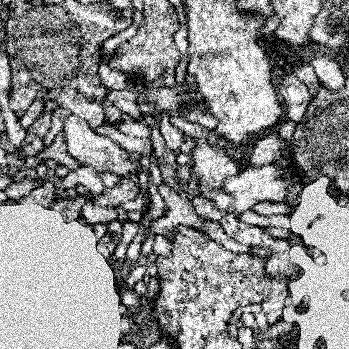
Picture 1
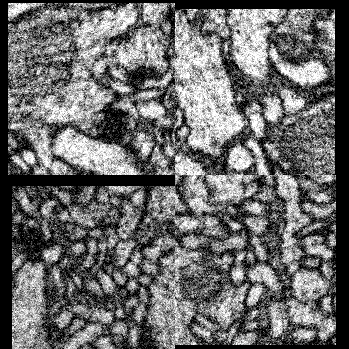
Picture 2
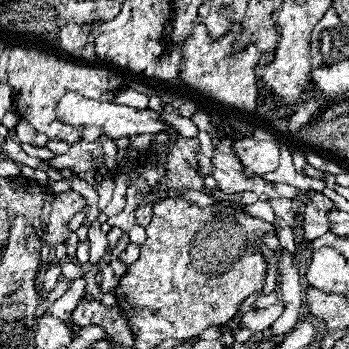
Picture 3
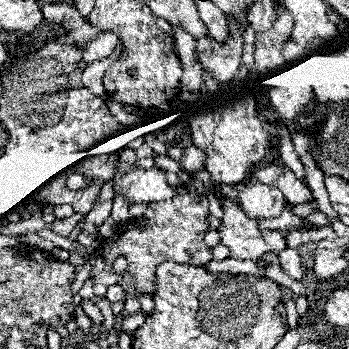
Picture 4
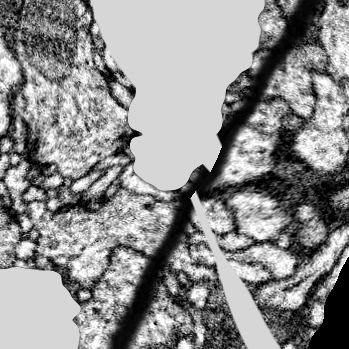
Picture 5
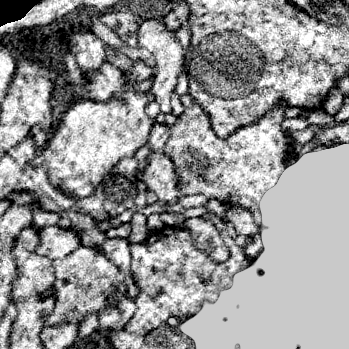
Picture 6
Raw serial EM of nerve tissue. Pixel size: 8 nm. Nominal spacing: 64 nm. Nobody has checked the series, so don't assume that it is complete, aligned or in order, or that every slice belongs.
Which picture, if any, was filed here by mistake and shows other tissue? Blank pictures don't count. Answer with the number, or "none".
none

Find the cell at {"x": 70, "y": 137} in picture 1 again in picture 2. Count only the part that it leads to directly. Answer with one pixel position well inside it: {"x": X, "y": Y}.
{"x": 99, "y": 158}

